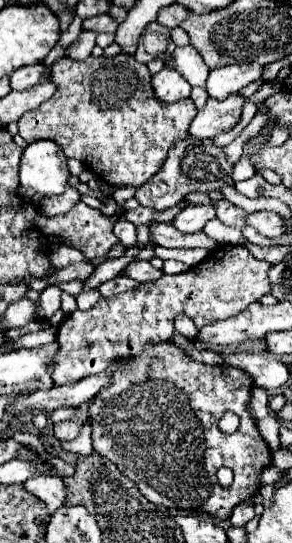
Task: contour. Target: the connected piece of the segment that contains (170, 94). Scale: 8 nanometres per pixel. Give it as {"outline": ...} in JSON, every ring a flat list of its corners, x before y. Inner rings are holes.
{"outline":[[162,68,158,74,152,76,152,88,158,100,172,104,178,102,182,98,190,96,190,84,186,80,182,80,180,72,174,72,170,68]]}

